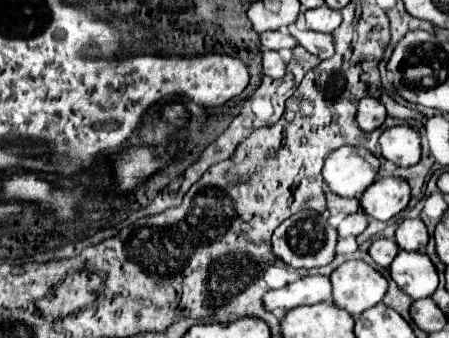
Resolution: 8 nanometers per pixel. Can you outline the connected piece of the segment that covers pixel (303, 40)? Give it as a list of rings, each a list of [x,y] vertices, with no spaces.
[[[290,26],[290,34],[298,40],[300,46],[304,46],[310,54],[318,56],[318,58],[330,58],[334,54],[334,46],[332,46],[332,36],[330,34],[322,34],[322,32],[310,32],[304,30],[300,32],[296,26]]]

